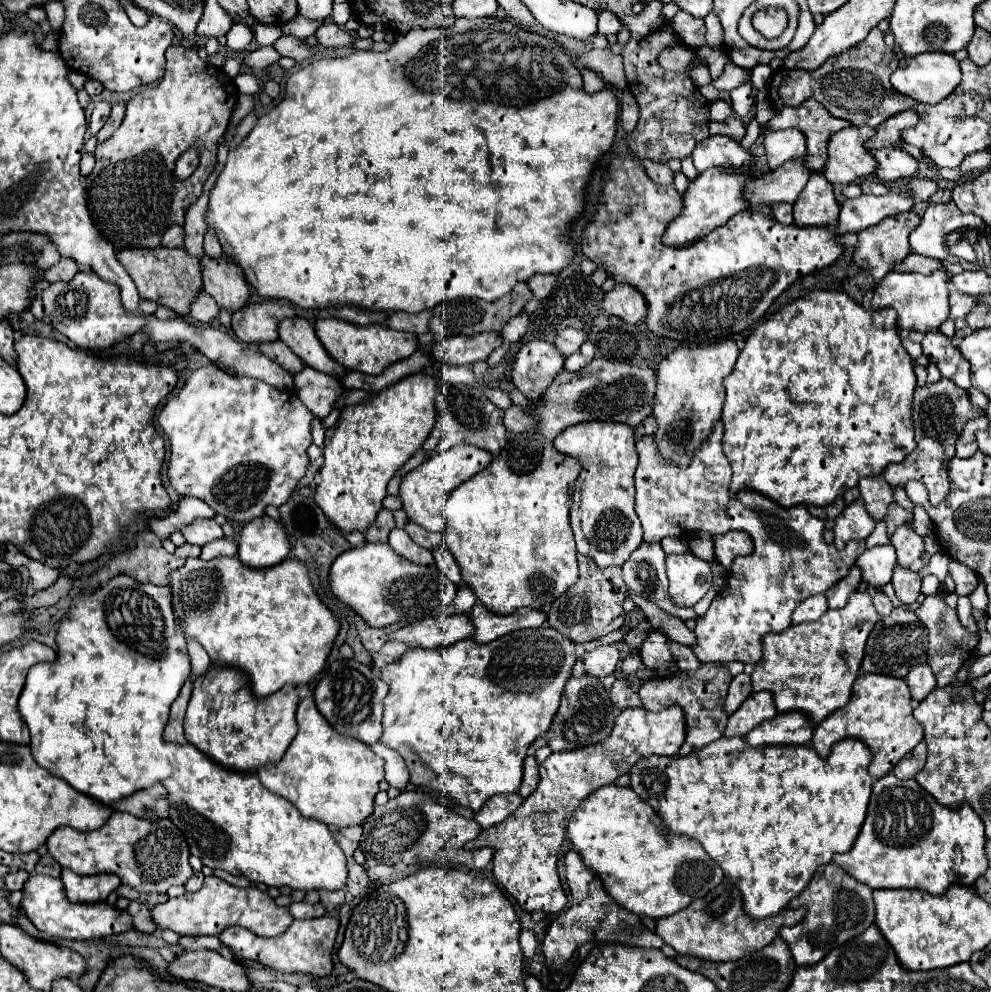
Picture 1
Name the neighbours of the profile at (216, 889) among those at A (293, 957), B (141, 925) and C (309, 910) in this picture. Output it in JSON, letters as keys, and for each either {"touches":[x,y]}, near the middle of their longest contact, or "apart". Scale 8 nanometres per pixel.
{"A":{"touches":[255,933]},"B":{"touches":[153,919]},"C":{"touches":[289,913]}}

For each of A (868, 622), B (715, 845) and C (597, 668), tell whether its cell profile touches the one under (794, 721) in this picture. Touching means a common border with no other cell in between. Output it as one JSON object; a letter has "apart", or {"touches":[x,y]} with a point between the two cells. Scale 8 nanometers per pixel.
{"A":{"touches":[800,713]},"B":{"touches":[773,744]},"C":"apart"}

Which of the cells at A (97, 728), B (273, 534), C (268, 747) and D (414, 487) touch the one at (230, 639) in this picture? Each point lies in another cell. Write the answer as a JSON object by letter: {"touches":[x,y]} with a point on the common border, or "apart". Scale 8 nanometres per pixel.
{"A":{"touches":[174,613]},"B":{"touches":[260,568]},"C":{"touches":[250,682]},"D":"apart"}

